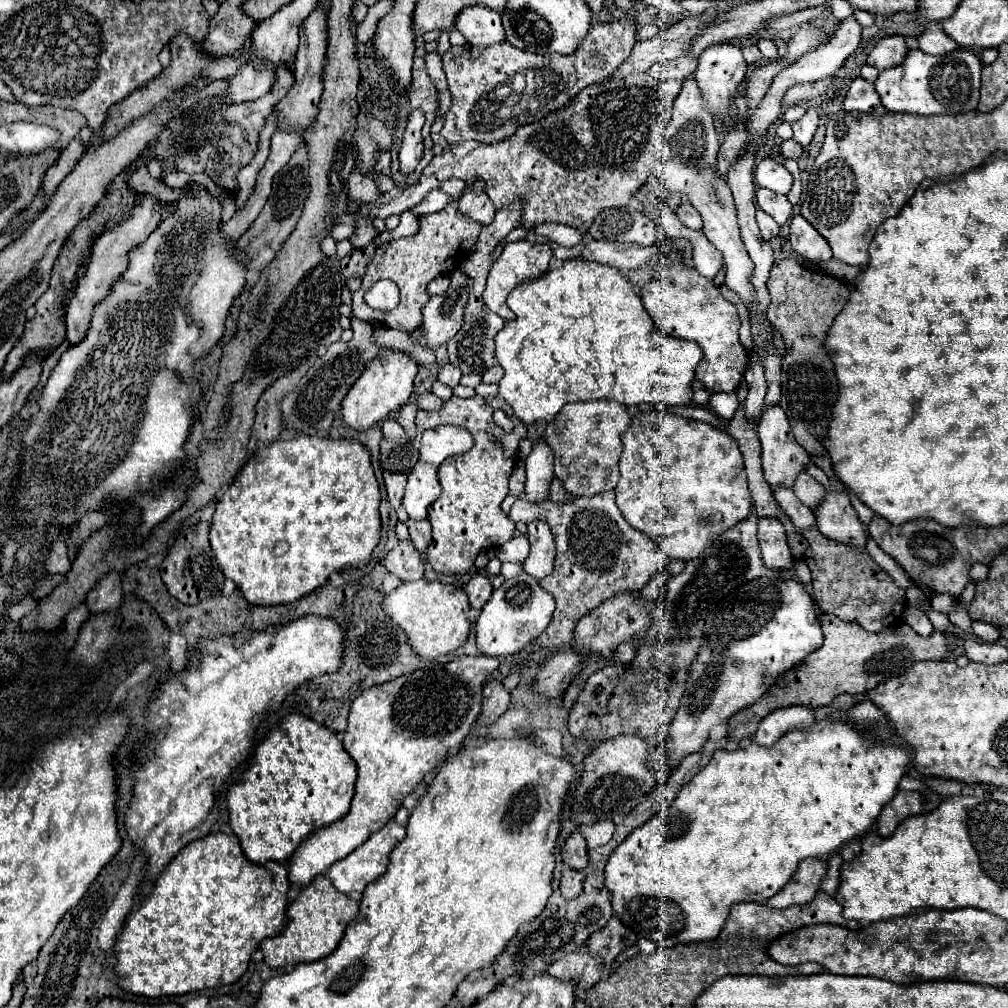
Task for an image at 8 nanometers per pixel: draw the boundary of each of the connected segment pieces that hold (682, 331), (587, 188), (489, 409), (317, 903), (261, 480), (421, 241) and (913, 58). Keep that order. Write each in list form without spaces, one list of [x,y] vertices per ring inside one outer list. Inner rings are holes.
[[[657,262],[651,282],[641,288],[641,302],[647,314],[653,318],[657,328],[669,336],[693,340],[703,350],[703,360],[697,366],[695,378],[705,384],[705,388],[715,392],[733,392],[749,364],[747,350],[739,342],[739,316],[735,306],[725,300],[719,288],[705,276],[701,276],[693,266],[671,262]]]
[[[675,58],[665,64],[655,64],[647,72],[633,72],[621,80],[611,80],[601,86],[591,84],[585,90],[581,90],[567,106],[563,106],[557,112],[551,112],[547,118],[521,126],[513,136],[497,142],[497,144],[481,144],[477,140],[469,140],[465,144],[451,144],[443,150],[443,154],[435,156],[431,164],[423,170],[419,184],[415,186],[403,186],[393,188],[379,196],[377,202],[365,204],[355,214],[355,230],[349,236],[349,242],[353,248],[363,250],[371,240],[377,236],[373,228],[373,220],[381,218],[385,220],[391,214],[403,214],[405,210],[417,206],[425,194],[433,188],[439,188],[443,180],[447,178],[461,178],[465,182],[471,182],[475,178],[485,180],[487,196],[493,200],[495,208],[503,208],[515,200],[525,200],[523,210],[523,228],[533,228],[533,224],[543,222],[555,222],[565,224],[571,228],[577,228],[579,232],[587,232],[593,224],[595,216],[613,206],[625,206],[629,198],[647,182],[651,170],[635,170],[637,162],[643,162],[641,150],[645,146],[645,140],[651,138],[653,132],[649,132],[649,124],[655,124],[663,118],[667,118],[673,110],[673,102],[677,94],[681,92],[681,84],[687,74],[691,74],[697,68],[695,58]]]
[[[471,396],[471,398],[449,398],[443,402],[441,410],[425,412],[419,410],[415,416],[417,430],[427,430],[439,424],[463,426],[473,434],[473,448],[465,454],[451,456],[445,464],[439,466],[439,484],[441,496],[429,506],[429,522],[433,526],[433,542],[425,552],[425,560],[435,572],[443,574],[467,574],[473,566],[477,554],[487,548],[497,548],[509,542],[515,534],[515,522],[503,512],[501,502],[509,494],[507,482],[509,474],[519,458],[517,444],[525,438],[527,428],[521,420],[513,420],[513,432],[505,432],[493,422],[493,412],[503,408],[503,412],[513,420],[515,414],[511,406],[499,396]]]
[[[319,874],[307,888],[301,890],[297,900],[287,908],[289,922],[285,930],[275,938],[265,938],[261,942],[265,962],[271,968],[281,968],[287,964],[315,962],[321,960],[323,956],[329,956],[343,938],[347,924],[357,914],[359,914],[359,904],[351,896],[339,892],[325,874]]]
[[[295,436],[291,440],[277,440],[261,450],[255,452],[251,460],[245,462],[237,478],[231,482],[231,486],[223,492],[223,496],[217,500],[217,508],[213,514],[211,522],[211,548],[217,556],[217,564],[221,564],[221,570],[227,578],[231,578],[243,592],[245,600],[251,604],[259,606],[275,606],[275,604],[289,604],[295,602],[309,592],[313,592],[317,586],[325,584],[331,572],[341,572],[349,568],[363,568],[379,544],[381,538],[381,516],[379,516],[379,504],[381,504],[381,494],[379,494],[379,484],[371,466],[371,452],[367,446],[363,446],[359,440],[347,440],[347,438],[323,438],[323,436]]]
[[[455,202],[449,204],[447,214],[445,214],[445,210],[441,210],[441,212],[429,214],[429,216],[421,216],[419,232],[415,236],[393,240],[375,250],[371,262],[367,264],[367,272],[363,276],[361,288],[353,292],[353,316],[359,320],[365,320],[365,322],[381,322],[395,330],[413,332],[421,324],[421,308],[431,298],[427,292],[427,284],[433,278],[437,278],[439,274],[449,274],[453,268],[457,268],[461,264],[461,260],[471,254],[479,232],[481,232],[481,224],[477,224],[475,220],[469,220],[467,216],[461,216]],[[379,278],[389,278],[399,288],[401,300],[399,300],[397,308],[393,308],[389,312],[373,310],[363,300],[363,294],[367,292],[367,288],[373,282],[377,282]]]
[[[911,50],[901,66],[883,70],[875,80],[875,88],[881,96],[883,106],[889,112],[905,114],[965,114],[977,108],[981,86],[981,60],[967,50],[931,56],[921,50]]]

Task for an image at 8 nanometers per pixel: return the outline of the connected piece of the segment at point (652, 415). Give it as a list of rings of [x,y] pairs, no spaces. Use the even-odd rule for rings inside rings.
[[[659,410],[639,412],[631,418],[629,428],[621,434],[623,452],[619,458],[619,482],[615,486],[617,506],[625,520],[645,536],[649,536],[667,558],[689,562],[697,558],[717,536],[751,514],[751,494],[743,456],[737,440],[707,422],[687,420]]]

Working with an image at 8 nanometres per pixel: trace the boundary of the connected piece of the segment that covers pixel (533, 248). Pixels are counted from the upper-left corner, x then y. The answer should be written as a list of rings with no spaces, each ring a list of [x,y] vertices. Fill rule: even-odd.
[[[519,240],[519,242],[511,242],[511,244],[505,244],[503,248],[503,254],[499,256],[499,260],[493,262],[491,270],[489,270],[489,276],[487,276],[487,288],[483,292],[483,302],[489,310],[493,310],[495,314],[499,314],[503,320],[515,320],[515,314],[509,310],[507,306],[507,294],[527,282],[527,280],[535,280],[535,278],[541,278],[547,268],[549,268],[549,260],[551,260],[553,252],[549,248],[549,244],[531,244],[527,240]]]

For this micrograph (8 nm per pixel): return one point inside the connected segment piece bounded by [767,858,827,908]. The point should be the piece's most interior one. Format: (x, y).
(803, 886)

